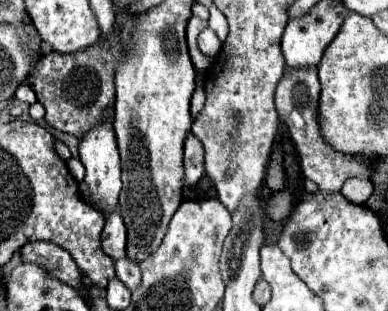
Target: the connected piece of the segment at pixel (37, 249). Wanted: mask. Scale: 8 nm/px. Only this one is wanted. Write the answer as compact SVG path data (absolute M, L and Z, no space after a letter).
M38 240L38 242L26 242L20 252L22 252L22 262L38 264L44 270L48 270L52 276L62 280L64 284L68 284L76 290L80 288L80 284L82 284L80 270L64 248L60 248L48 240Z

